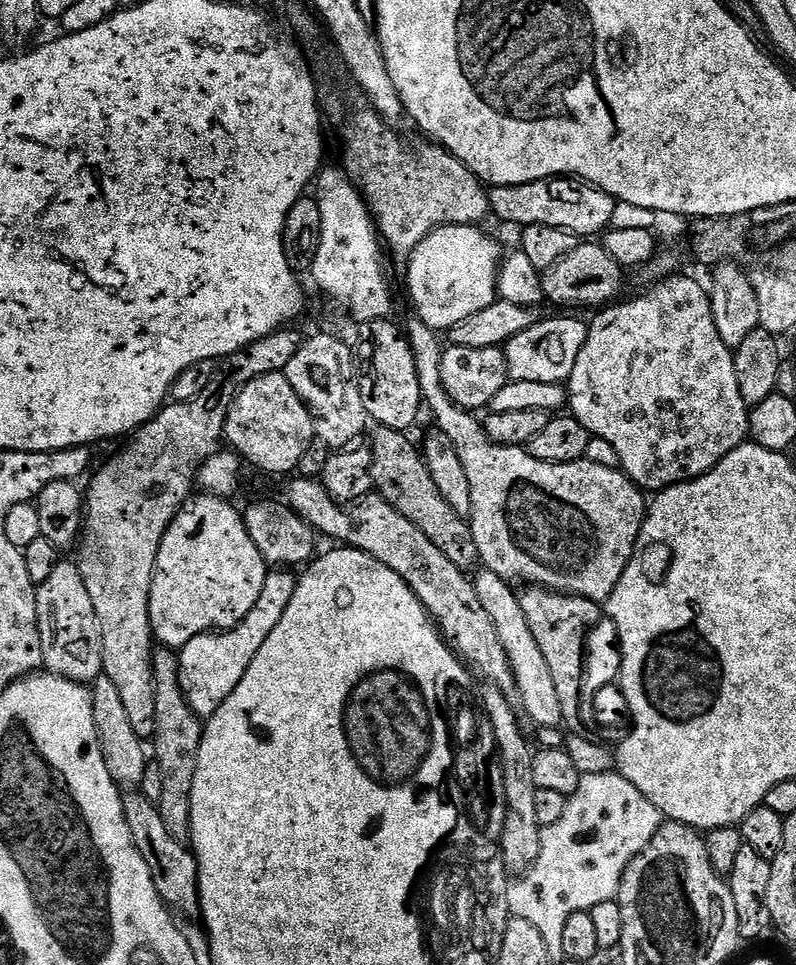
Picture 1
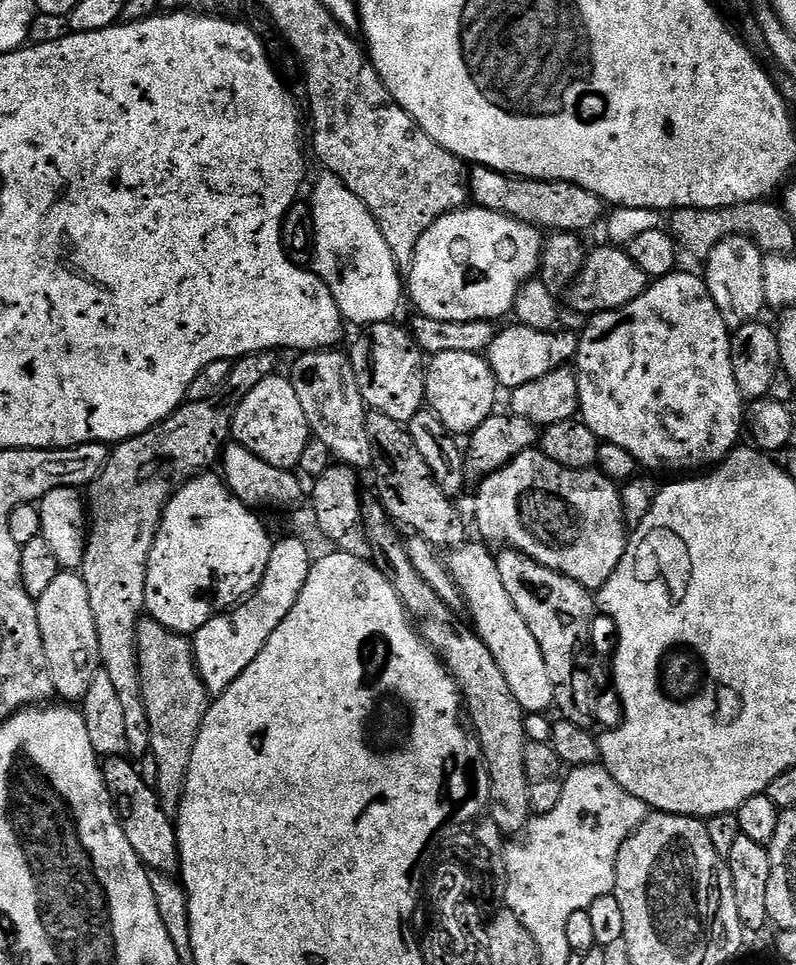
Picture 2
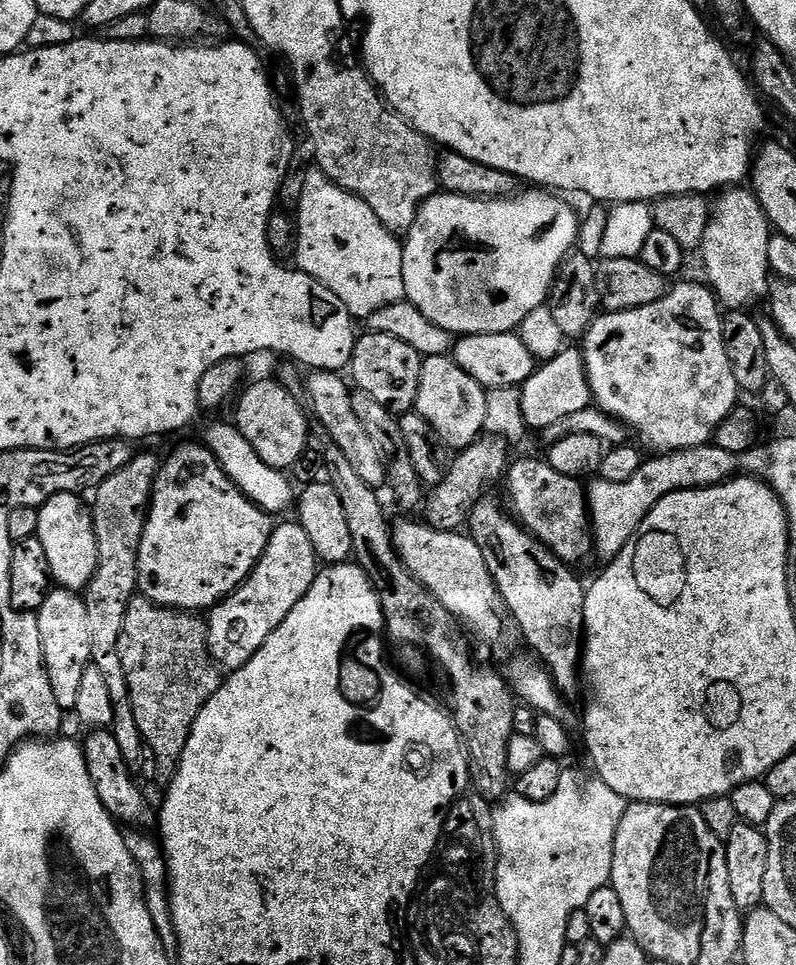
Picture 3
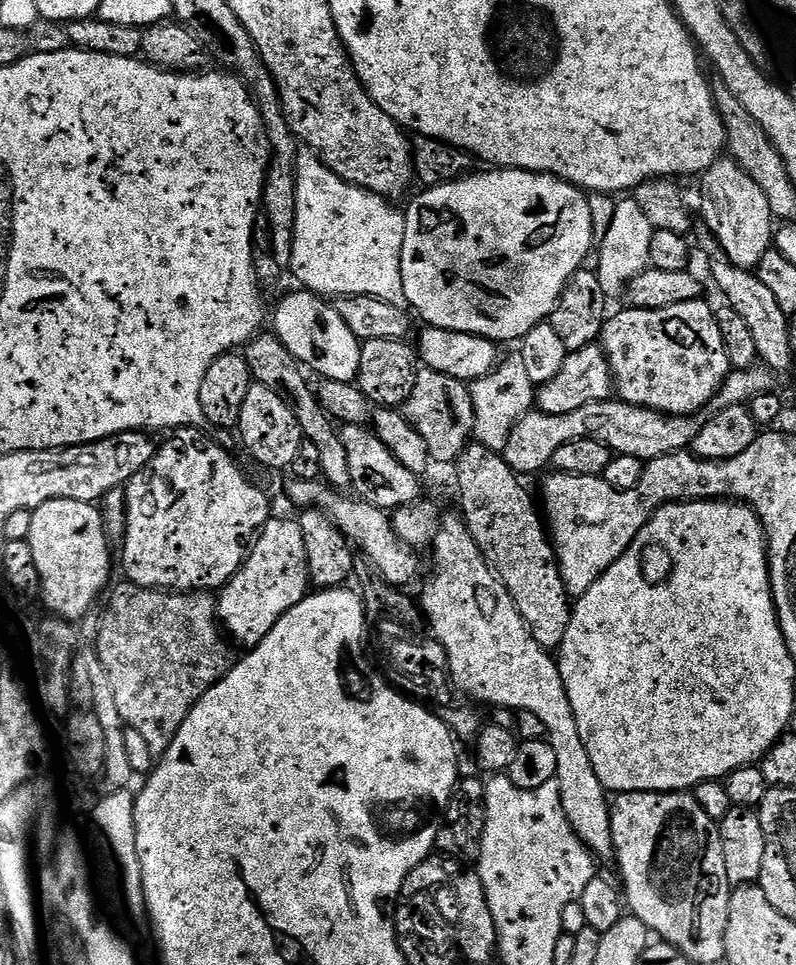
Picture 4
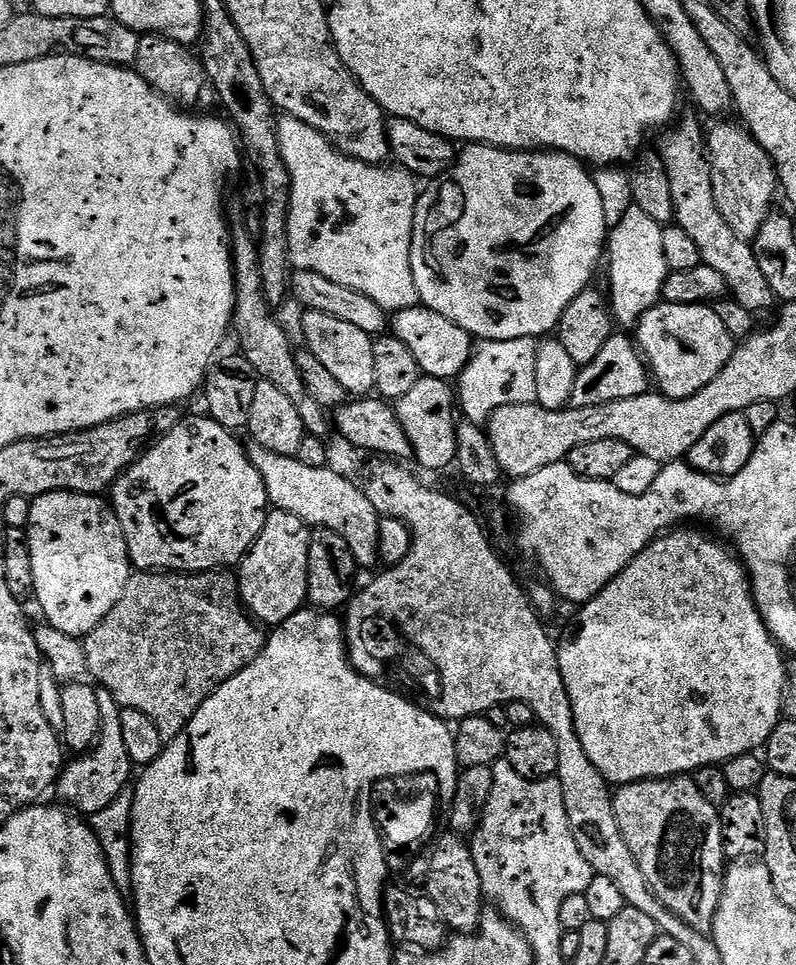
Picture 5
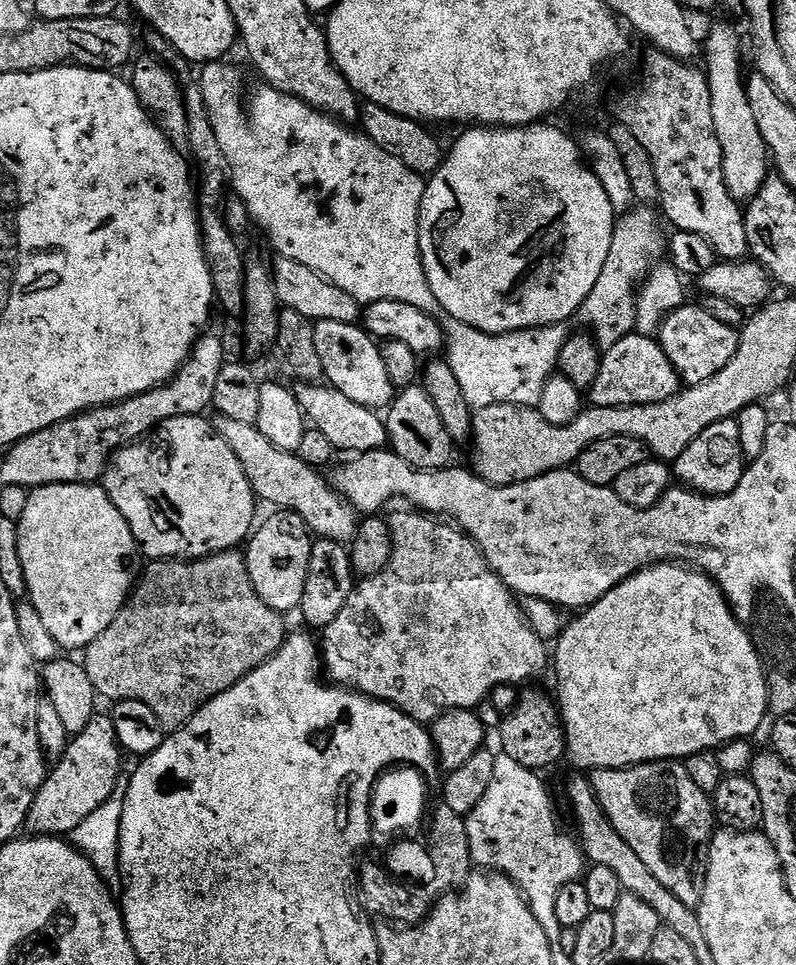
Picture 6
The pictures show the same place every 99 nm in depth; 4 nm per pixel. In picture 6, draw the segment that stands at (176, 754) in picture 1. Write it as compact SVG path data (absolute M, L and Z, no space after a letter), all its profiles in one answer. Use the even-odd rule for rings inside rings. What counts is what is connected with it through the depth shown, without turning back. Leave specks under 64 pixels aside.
M240 550L230 552L216 552L213 556L204 556L201 560L153 560L147 565L149 568L143 569L142 575L137 579L132 595L122 606L118 618L90 642L88 648L83 649L82 663L90 676L90 680L96 687L97 697L108 699L108 702L117 700L133 700L134 702L146 702L154 714L158 714L158 722L162 722L165 730L175 730L183 728L190 718L194 718L196 711L206 702L210 702L218 694L230 690L230 686L237 684L246 674L253 672L258 666L262 666L273 654L280 649L286 639L284 632L285 617L281 613L275 612L254 590L254 582L250 582L248 573L248 562L245 553Z

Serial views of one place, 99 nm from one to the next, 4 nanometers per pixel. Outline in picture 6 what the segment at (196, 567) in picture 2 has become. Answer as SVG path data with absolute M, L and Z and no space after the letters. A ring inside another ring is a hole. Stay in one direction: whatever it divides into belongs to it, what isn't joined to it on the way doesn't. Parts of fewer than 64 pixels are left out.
M199 415L179 416L178 418L164 420L161 424L156 425L144 439L136 441L135 444L127 444L124 448L119 448L109 458L108 464L104 467L102 487L106 490L110 502L114 502L114 506L118 506L118 510L122 510L122 518L126 518L126 522L134 534L137 549L143 555L145 552L149 561L201 560L204 556L213 556L216 552L230 552L239 549L254 531L254 525L257 523L256 504L258 505L256 492L250 486L250 482L246 478L246 472L242 470L242 464L238 462L234 450L230 450L230 446L226 446L226 440L216 433L213 421L204 419L208 418Z

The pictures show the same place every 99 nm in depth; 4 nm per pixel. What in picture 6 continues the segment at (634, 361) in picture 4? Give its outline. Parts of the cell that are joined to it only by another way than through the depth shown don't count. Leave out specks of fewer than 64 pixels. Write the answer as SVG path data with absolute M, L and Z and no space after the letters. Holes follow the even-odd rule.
M685 306L674 310L660 325L658 339L666 358L674 366L681 381L688 386L706 382L706 378L714 378L714 374L718 374L718 370L722 370L726 362L734 358L740 345L737 329L710 318L703 306Z

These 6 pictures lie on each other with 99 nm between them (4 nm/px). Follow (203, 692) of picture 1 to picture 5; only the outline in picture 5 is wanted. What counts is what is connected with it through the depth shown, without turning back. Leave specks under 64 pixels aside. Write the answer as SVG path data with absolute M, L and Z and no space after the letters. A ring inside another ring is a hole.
M269 511L262 534L258 534L252 549L238 565L240 600L253 620L264 626L278 626L305 607L311 537L309 525L304 524L302 518L289 512Z

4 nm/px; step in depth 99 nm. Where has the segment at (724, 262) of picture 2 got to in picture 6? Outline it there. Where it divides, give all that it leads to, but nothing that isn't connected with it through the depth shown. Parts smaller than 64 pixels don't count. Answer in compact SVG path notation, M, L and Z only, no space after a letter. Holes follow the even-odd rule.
M716 24L708 32L708 41L702 44L702 61L706 69L710 88L710 114L714 118L714 134L718 138L718 146L722 146L722 174L732 197L738 202L752 200L770 175L770 157L768 147L758 130L758 122L754 119L754 110L750 110L750 100L746 87L746 72L740 69L740 36L728 24Z

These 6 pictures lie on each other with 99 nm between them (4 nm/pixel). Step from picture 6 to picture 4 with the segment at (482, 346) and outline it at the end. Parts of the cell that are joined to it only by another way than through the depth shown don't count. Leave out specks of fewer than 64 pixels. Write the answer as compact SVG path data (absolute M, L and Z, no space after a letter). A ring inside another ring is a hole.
M518 354L501 359L490 374L480 380L473 380L470 384L472 401L474 402L474 430L475 443L490 446L490 450L503 454L506 444L510 442L510 434L514 426L528 412L533 411L536 404L537 385L526 374L526 362Z

